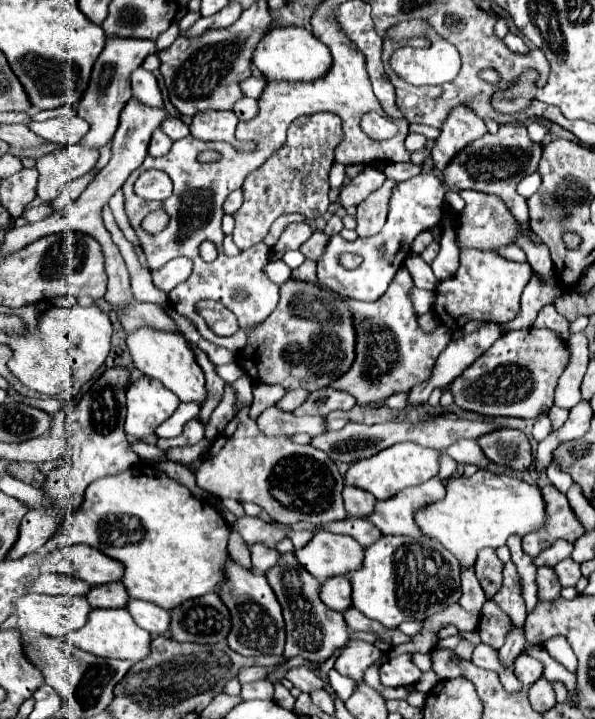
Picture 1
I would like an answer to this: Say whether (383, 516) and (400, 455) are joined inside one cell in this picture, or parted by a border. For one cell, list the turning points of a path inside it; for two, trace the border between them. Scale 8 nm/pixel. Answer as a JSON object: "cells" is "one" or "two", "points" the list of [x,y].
{"cells":"two","points":[[377,501],[391,500],[391,498],[395,497],[396,493],[399,493],[402,489],[424,484],[426,481],[429,481],[432,477],[438,476]]}

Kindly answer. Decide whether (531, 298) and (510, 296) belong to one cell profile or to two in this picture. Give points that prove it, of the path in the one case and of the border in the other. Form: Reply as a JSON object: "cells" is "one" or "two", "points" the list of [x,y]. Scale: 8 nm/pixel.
{"cells":"two","points":[[499,322],[510,322],[511,320],[514,320],[517,317],[521,307],[521,292],[524,290],[525,284],[529,281],[529,276],[533,274]]}

